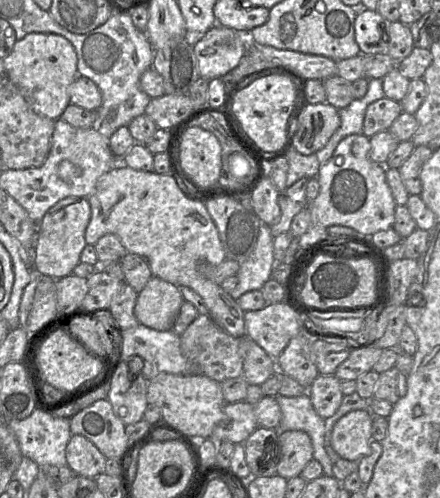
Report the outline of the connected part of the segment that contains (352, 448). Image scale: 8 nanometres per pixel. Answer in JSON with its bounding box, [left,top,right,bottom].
[332,409,374,461]

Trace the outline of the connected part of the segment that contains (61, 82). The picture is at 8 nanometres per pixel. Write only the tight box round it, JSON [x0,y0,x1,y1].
[3,33,78,120]

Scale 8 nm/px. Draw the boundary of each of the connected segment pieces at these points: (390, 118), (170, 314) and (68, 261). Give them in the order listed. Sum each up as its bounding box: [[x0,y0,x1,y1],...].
[[363,97,403,138],[134,275,183,330],[34,196,91,279]]

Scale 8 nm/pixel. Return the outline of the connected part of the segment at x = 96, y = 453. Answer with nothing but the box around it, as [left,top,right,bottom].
[66,434,107,479]

